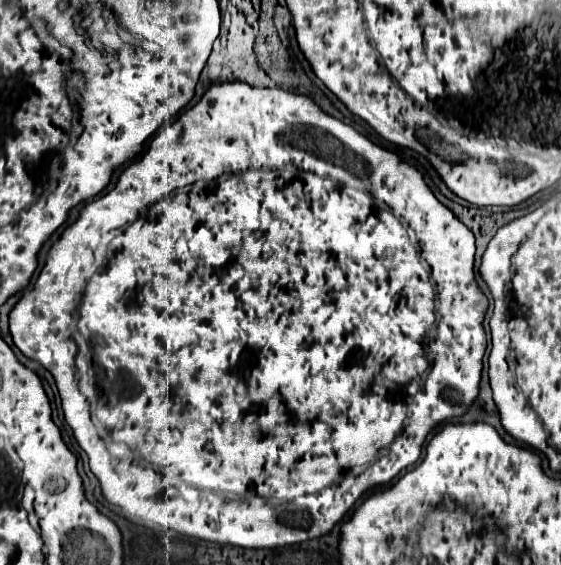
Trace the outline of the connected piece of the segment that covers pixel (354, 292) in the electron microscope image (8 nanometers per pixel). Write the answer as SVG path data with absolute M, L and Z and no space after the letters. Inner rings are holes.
M241 81L213 85L197 105L183 111L171 125L159 129L151 147L141 155L143 157L137 157L121 173L117 185L109 193L95 197L83 207L79 219L67 227L61 239L49 249L39 279L25 291L9 315L13 343L25 357L39 361L53 375L59 387L65 423L79 447L87 453L89 469L99 479L109 505L119 505L139 519L159 523L183 535L251 549L285 547L321 537L345 517L365 491L389 483L401 469L413 465L421 455L427 433L437 423L461 417L475 401L483 369L481 359L487 347L483 331L487 297L477 287L473 275L475 237L435 199L423 181L423 175L413 165L403 163L395 153L381 149L353 127L323 113L309 97L293 95L283 89L257 89ZM403 223L415 233L419 249L413 247ZM79 301L81 319L78 330L75 311ZM79 331L95 349L99 365L103 365L103 385L107 387L103 389L103 395L97 395L101 393L96 385L95 371L87 361L89 346ZM427 333L433 340L429 343L429 349L433 351L431 361L424 345L429 341ZM423 369L427 369L427 377L420 387L419 375ZM381 381L391 381L391 385L379 385ZM121 447L135 458L120 457ZM355 467L365 467L365 471L355 475Z

